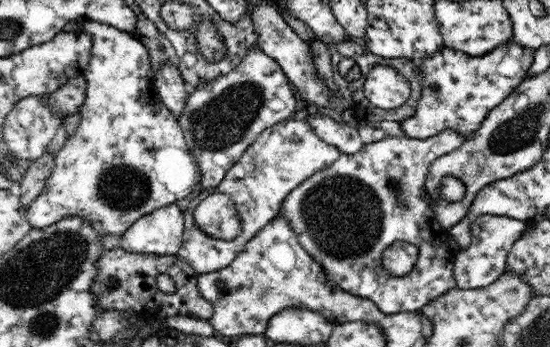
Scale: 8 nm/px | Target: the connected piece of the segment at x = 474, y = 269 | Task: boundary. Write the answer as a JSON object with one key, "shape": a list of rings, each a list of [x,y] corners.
{"shape":[[[479,216],[471,228],[471,243],[464,251],[455,253],[454,274],[459,289],[479,289],[491,285],[499,276],[504,274],[507,265],[507,257],[511,247],[523,233],[526,231],[530,224],[525,221],[519,221],[515,218],[505,216]]]}

